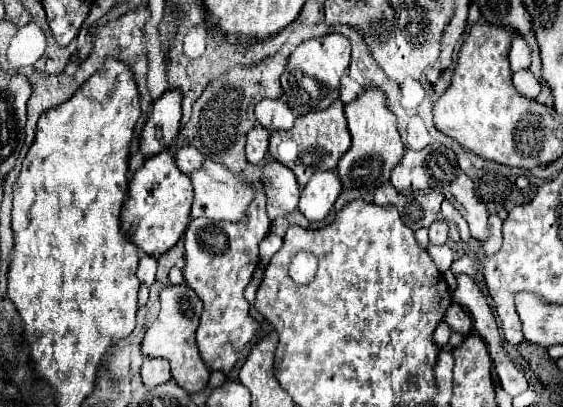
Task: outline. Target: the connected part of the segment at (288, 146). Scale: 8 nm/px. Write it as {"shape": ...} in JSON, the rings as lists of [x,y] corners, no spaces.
{"shape":[[[335,100],[327,110],[303,114],[295,120],[295,126],[291,130],[275,130],[271,132],[271,144],[269,154],[293,170],[299,182],[299,188],[309,182],[309,178],[317,170],[333,170],[339,162],[339,158],[351,148],[351,136],[343,112],[343,102]]]}

